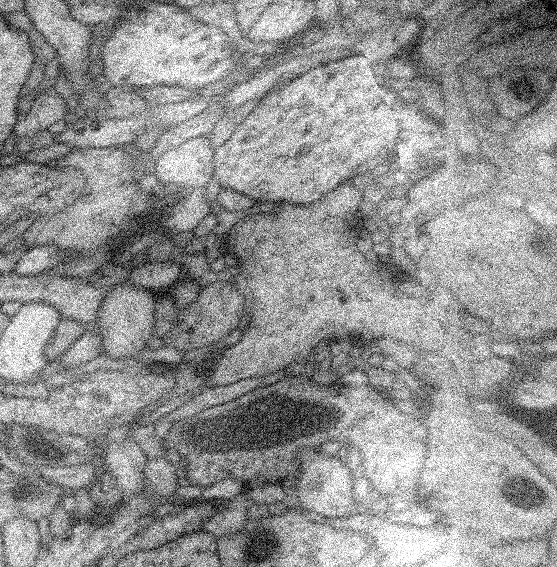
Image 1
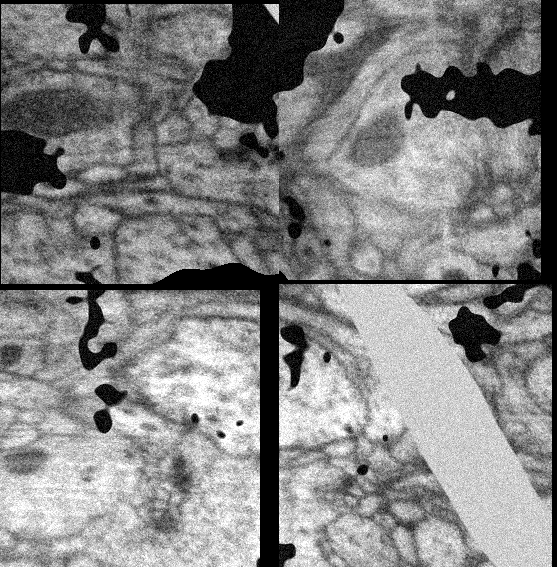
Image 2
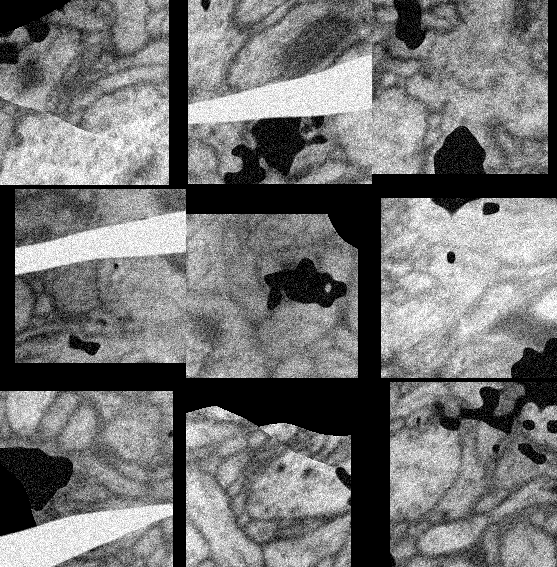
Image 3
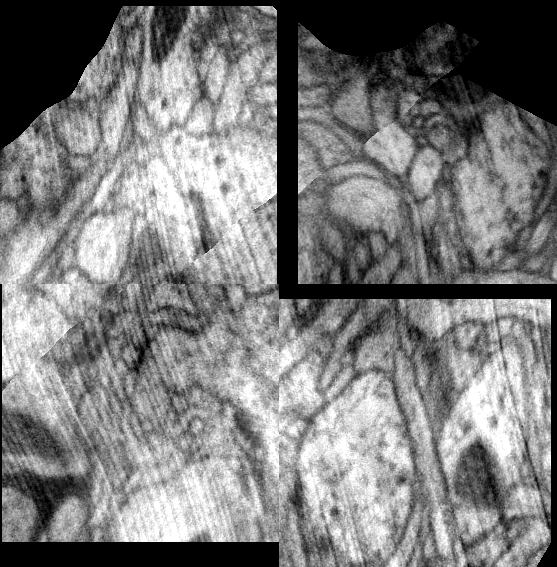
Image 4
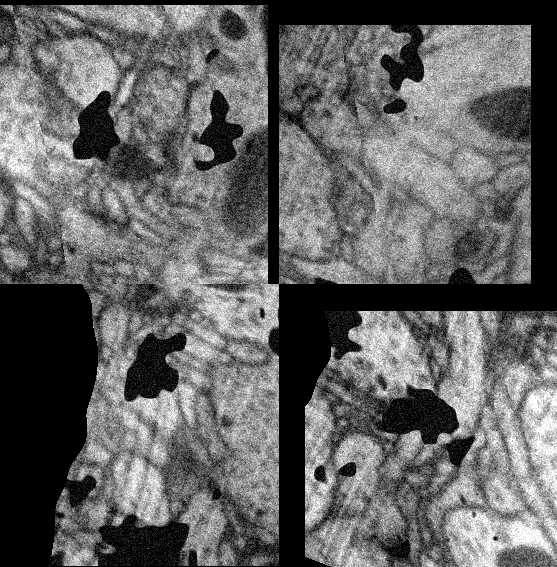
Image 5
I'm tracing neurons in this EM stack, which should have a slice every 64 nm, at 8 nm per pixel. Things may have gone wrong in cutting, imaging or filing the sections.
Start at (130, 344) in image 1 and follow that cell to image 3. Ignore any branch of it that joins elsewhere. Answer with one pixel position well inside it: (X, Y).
(526, 555)

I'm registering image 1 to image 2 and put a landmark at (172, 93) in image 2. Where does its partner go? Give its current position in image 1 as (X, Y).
(155, 433)

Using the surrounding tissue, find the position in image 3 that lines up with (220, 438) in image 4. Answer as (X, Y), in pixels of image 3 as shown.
(391, 242)

